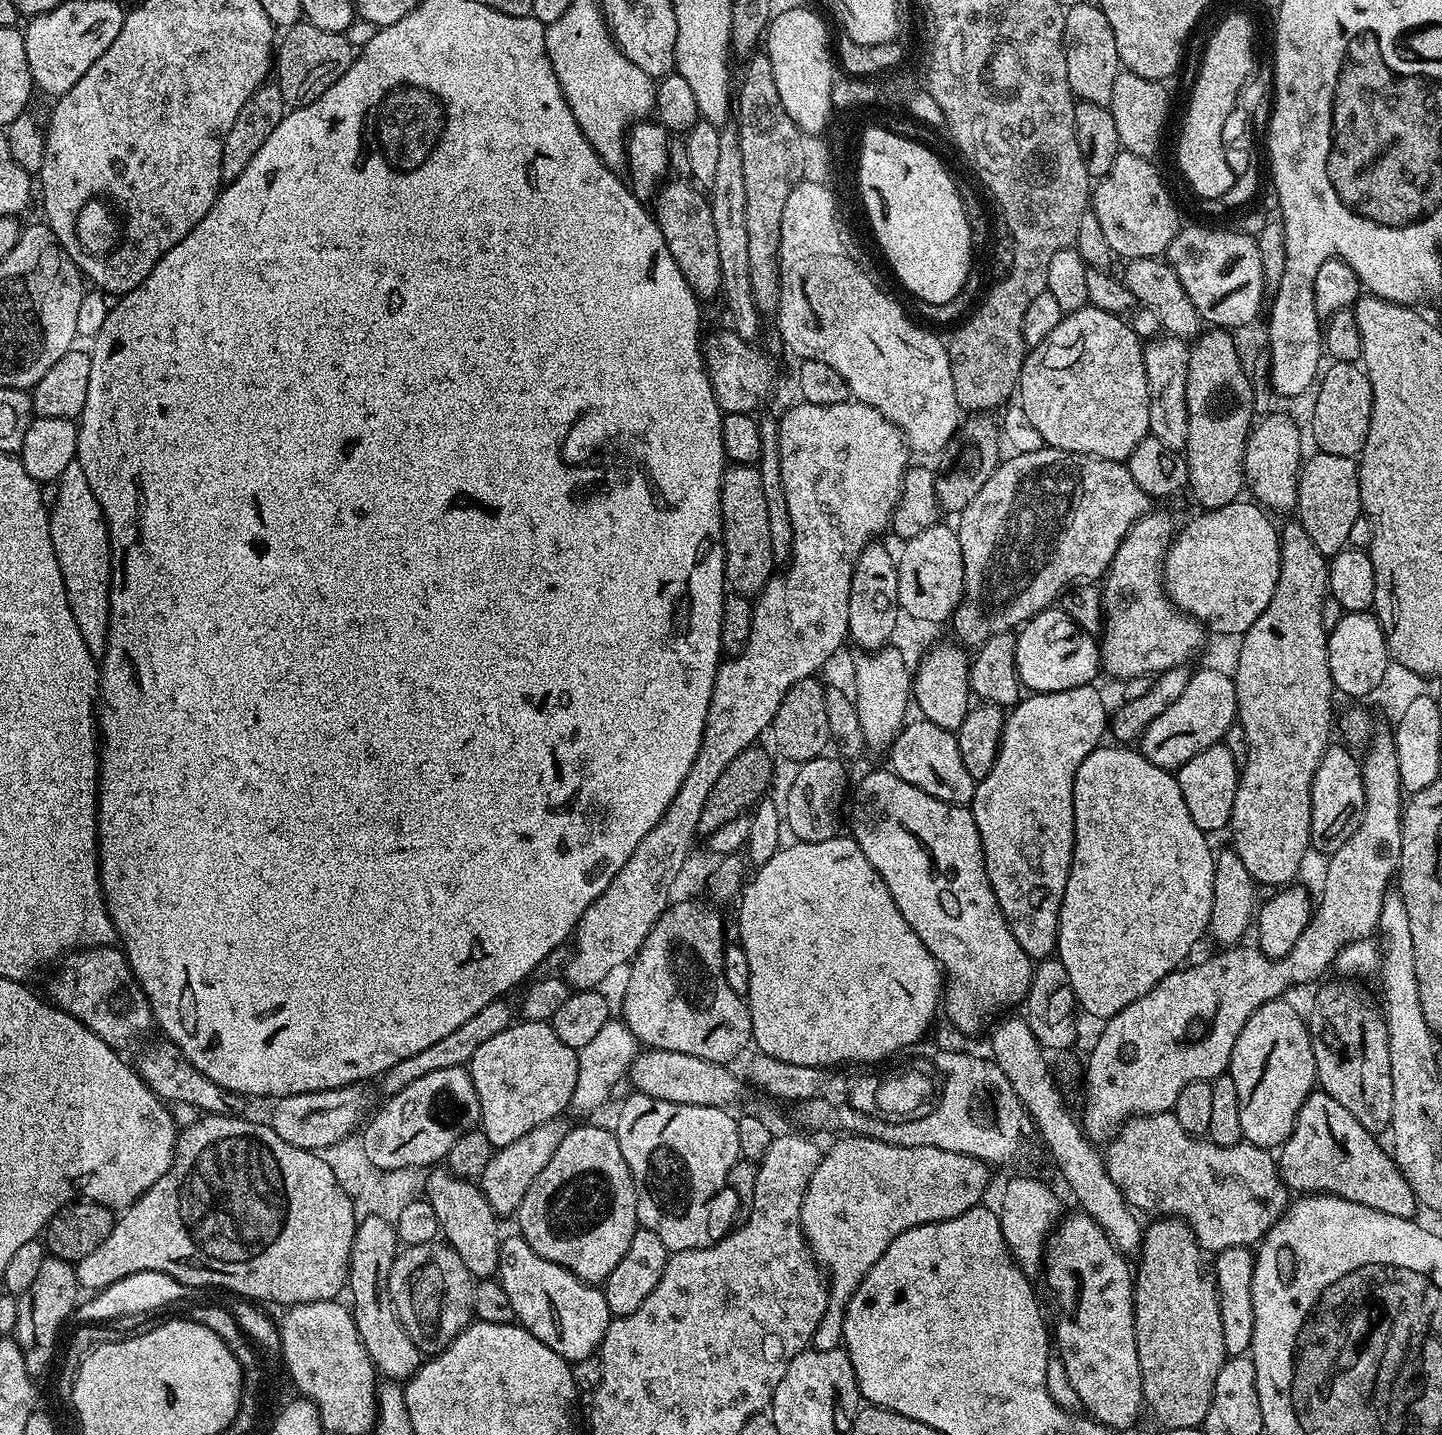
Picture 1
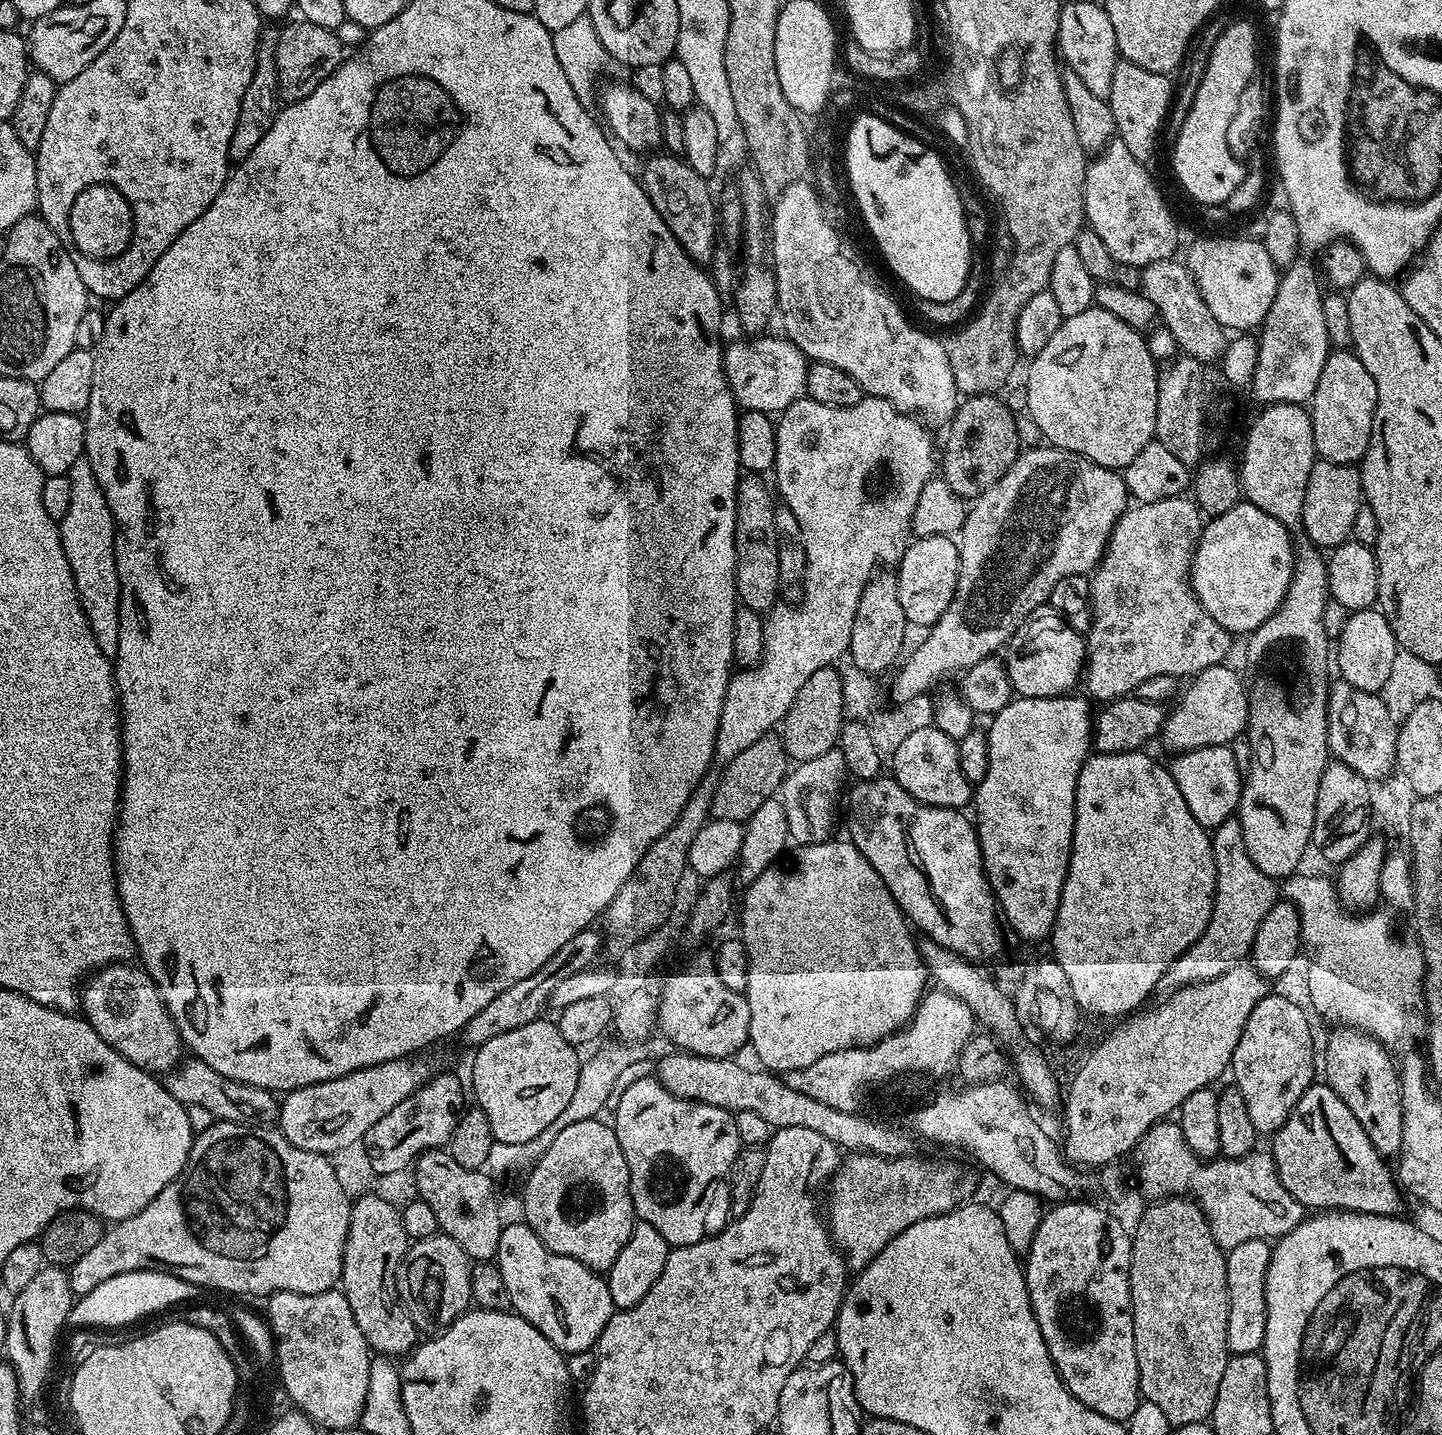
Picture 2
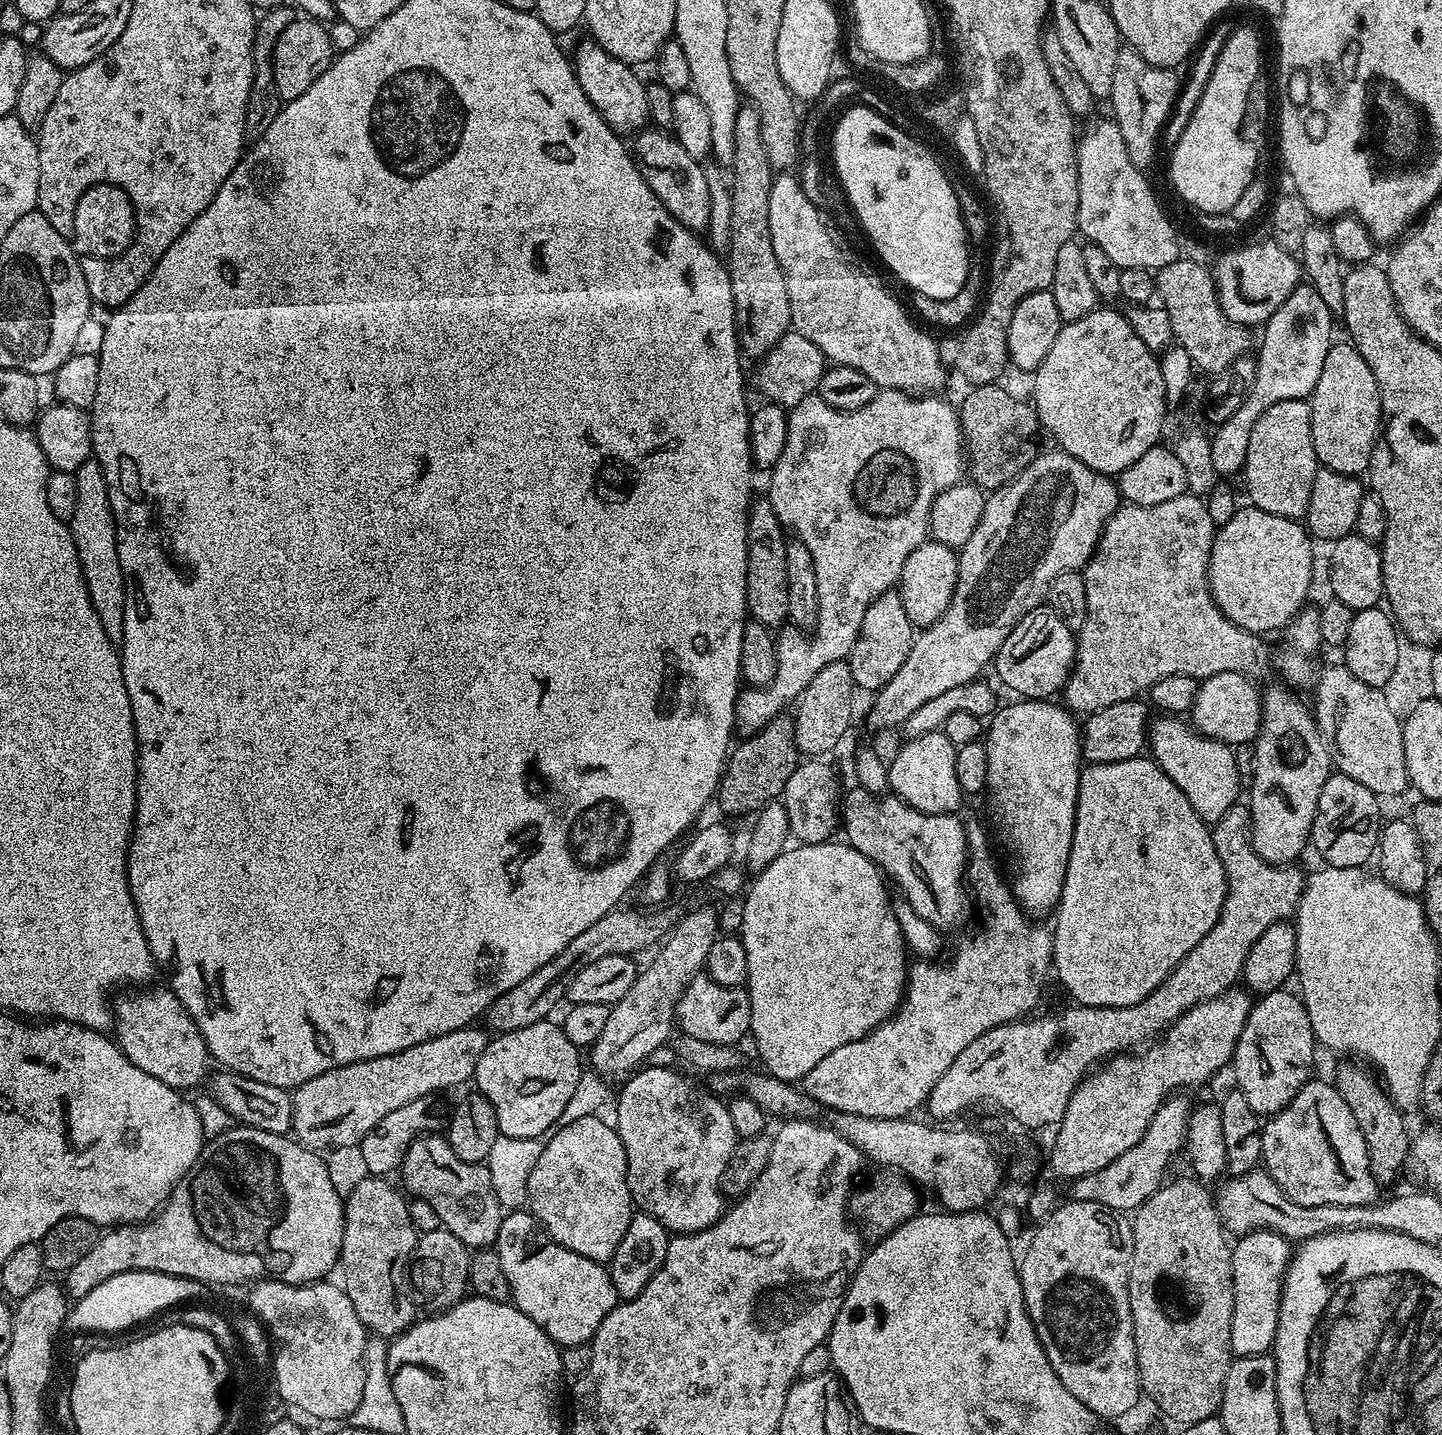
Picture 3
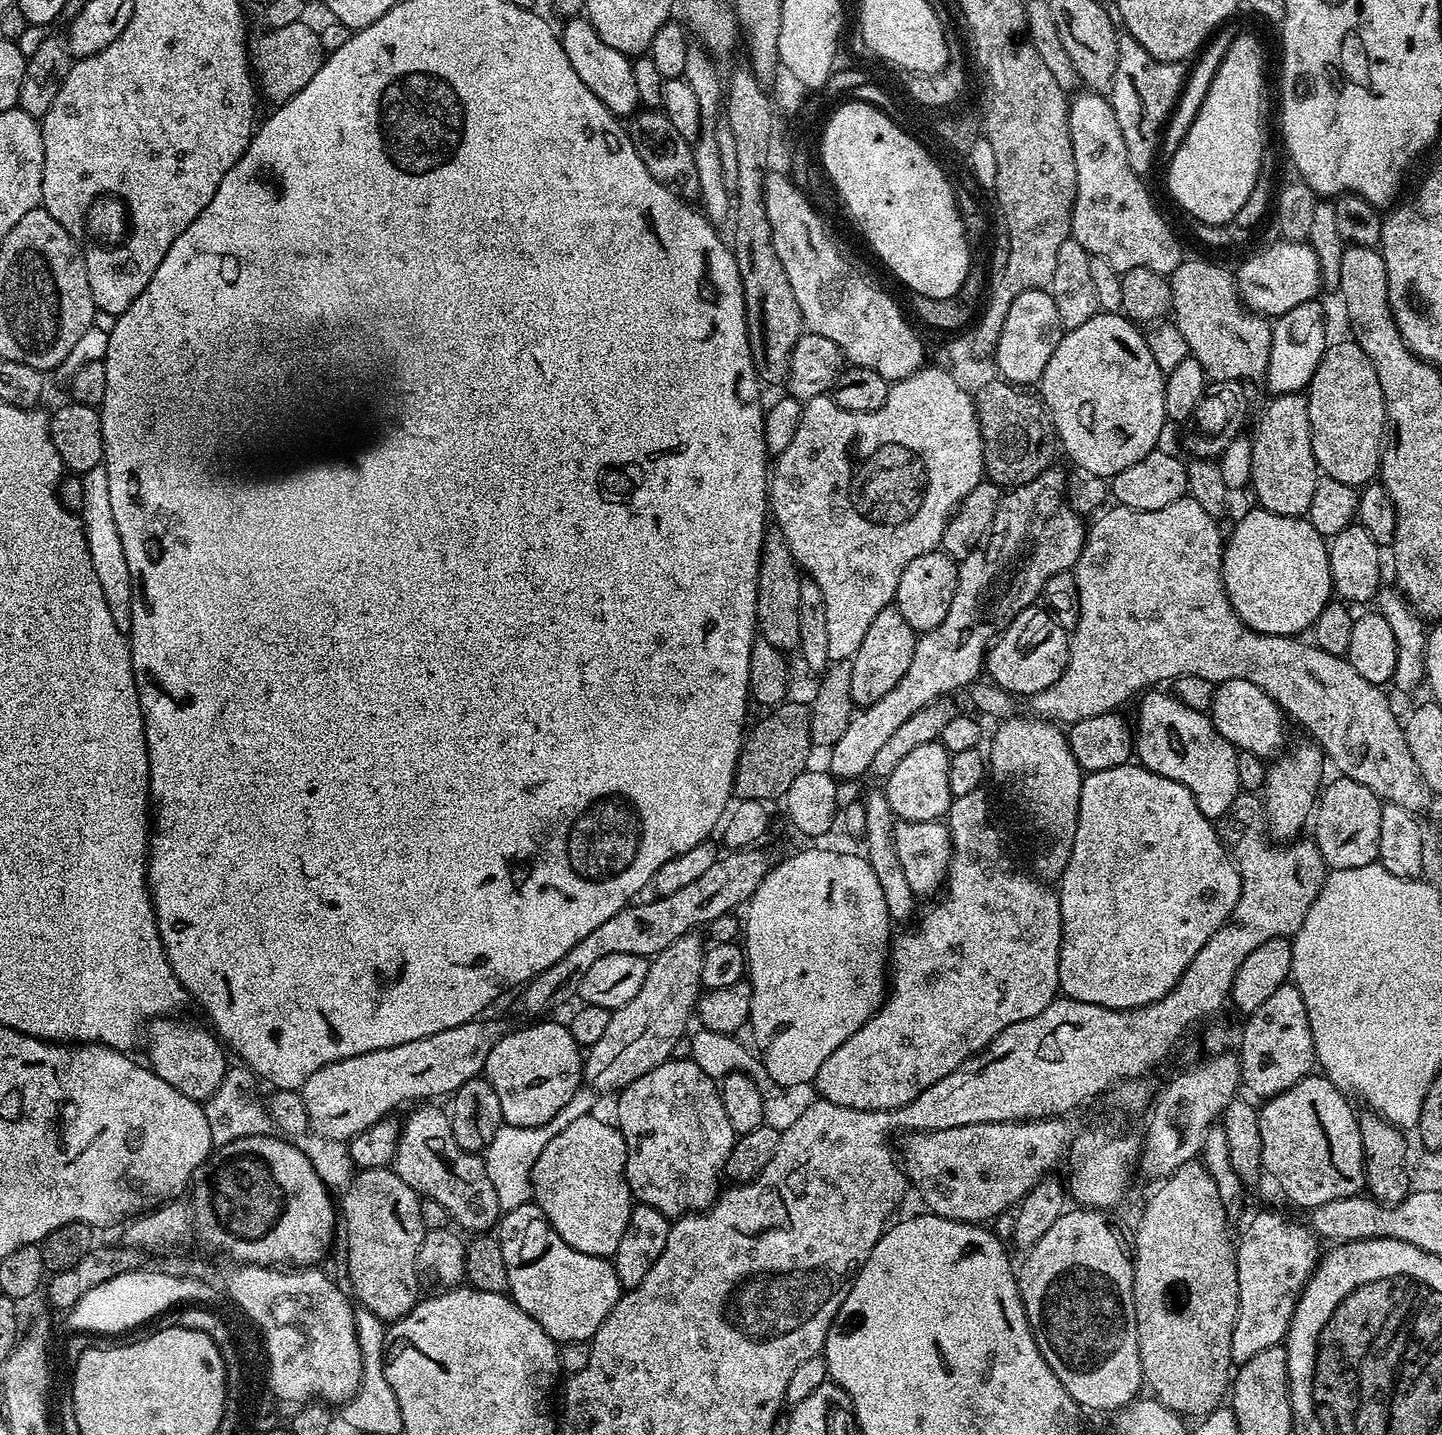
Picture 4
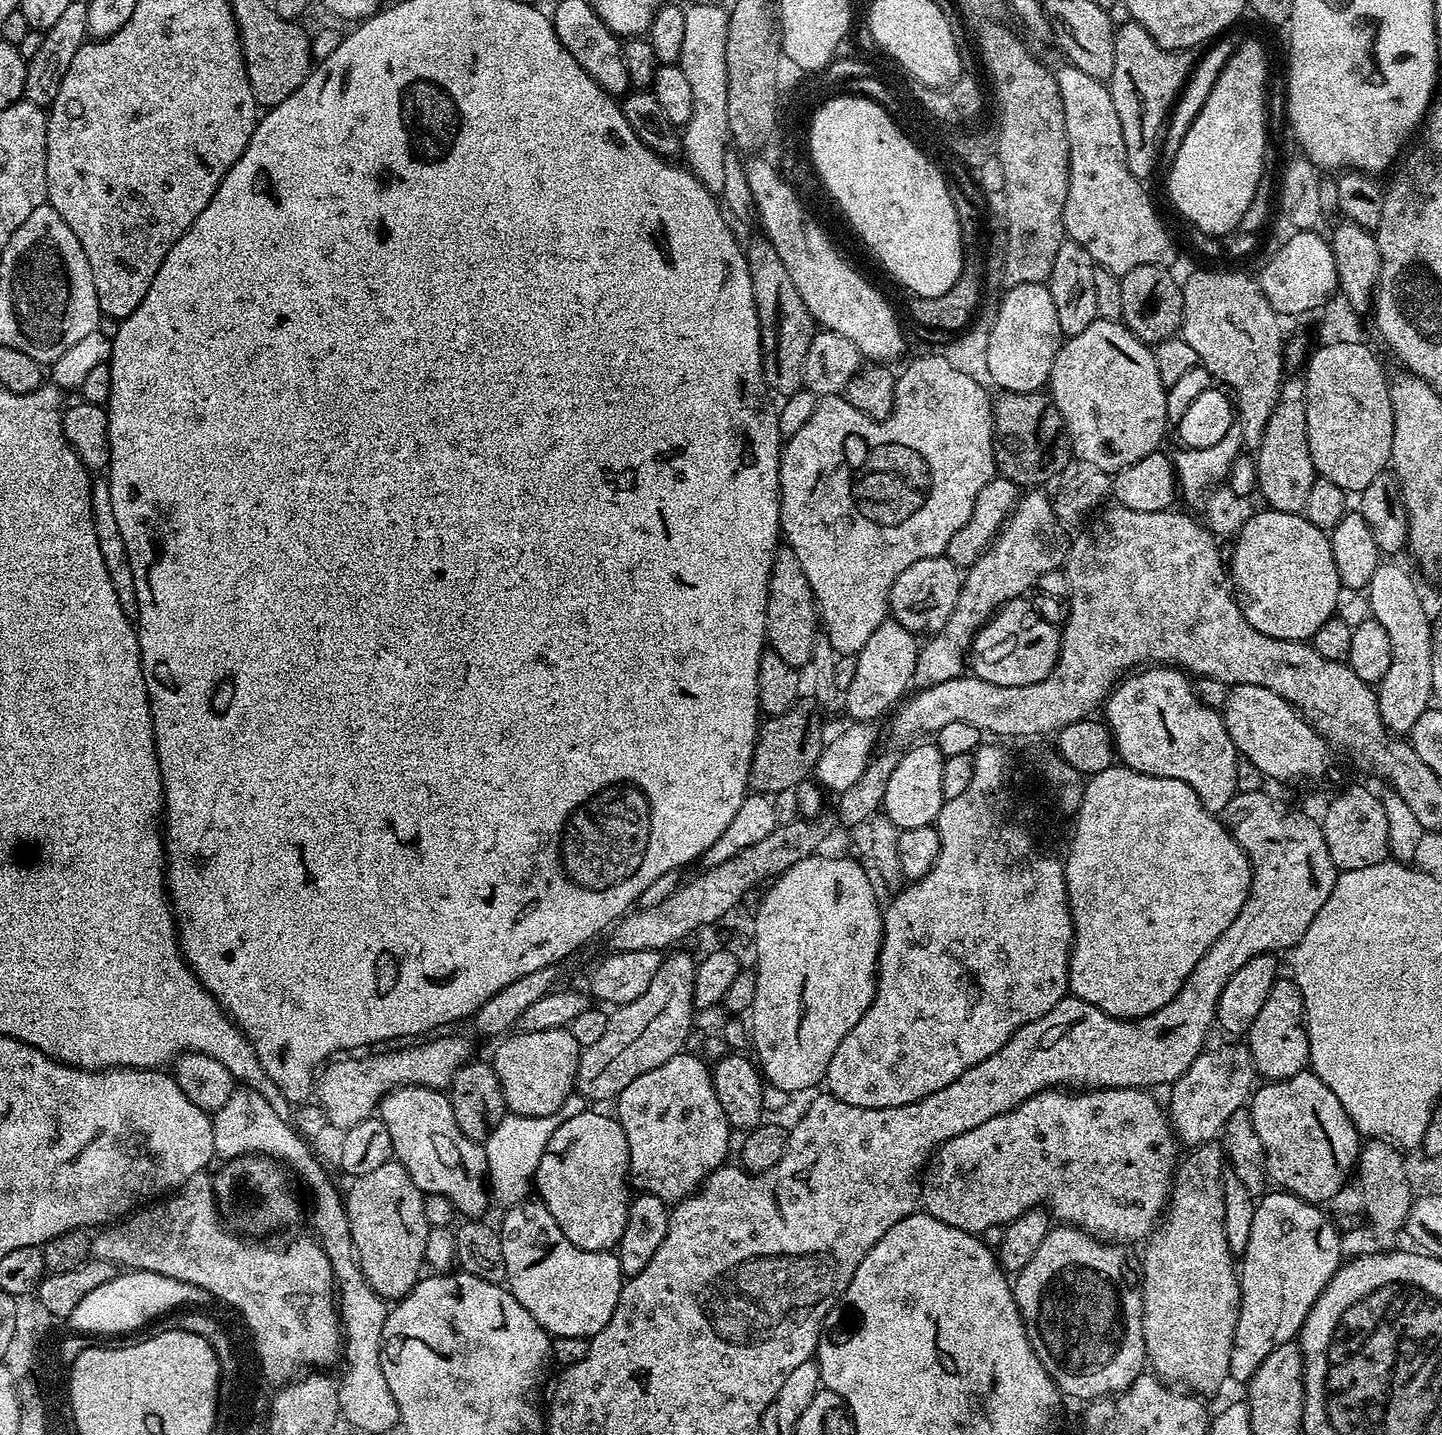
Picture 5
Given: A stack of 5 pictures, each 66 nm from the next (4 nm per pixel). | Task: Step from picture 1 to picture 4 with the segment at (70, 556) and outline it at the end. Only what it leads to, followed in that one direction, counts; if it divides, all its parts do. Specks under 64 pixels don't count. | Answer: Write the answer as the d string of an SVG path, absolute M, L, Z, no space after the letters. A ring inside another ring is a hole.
M103 463L84 472L80 480L80 508L78 515L83 522L91 562L95 574L99 578L103 597L110 608L111 617L115 625L126 630L132 623L132 583L130 570L126 564L125 554L122 551L122 542L118 536L118 526L115 525L114 510L111 509L110 482Z

